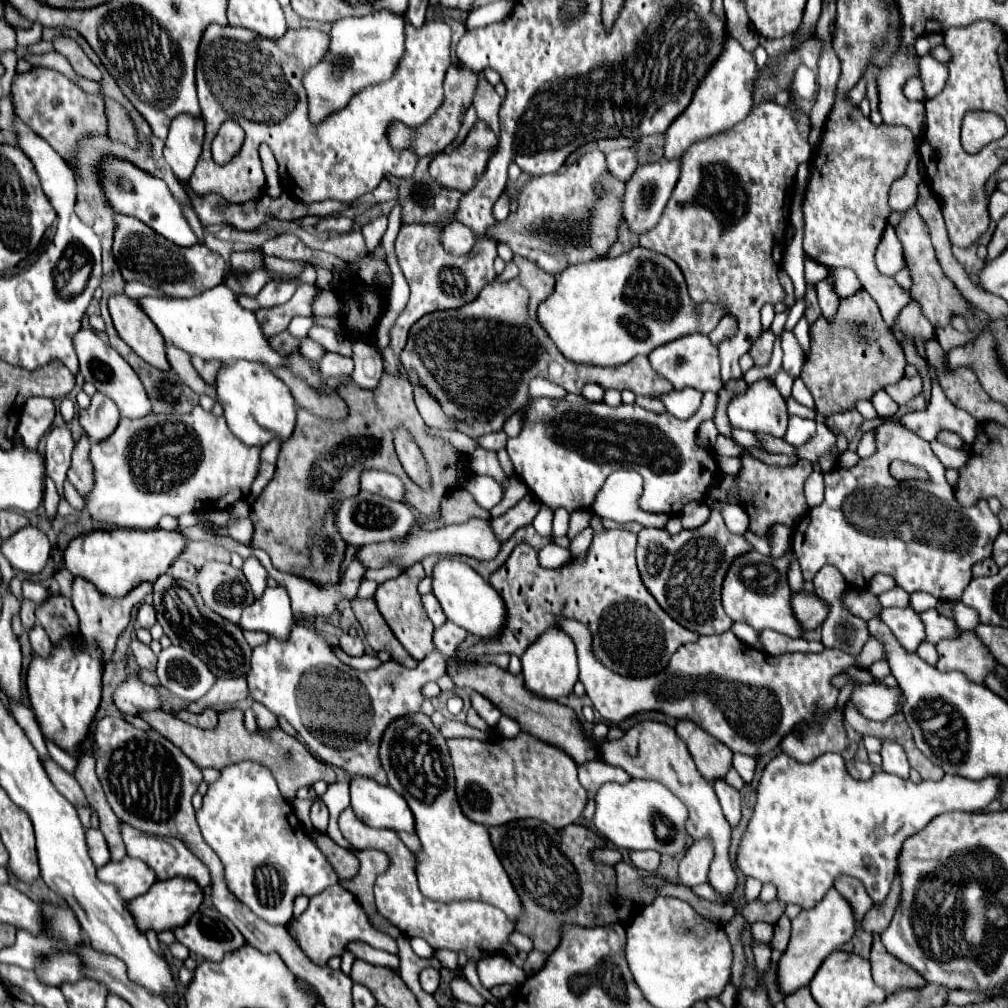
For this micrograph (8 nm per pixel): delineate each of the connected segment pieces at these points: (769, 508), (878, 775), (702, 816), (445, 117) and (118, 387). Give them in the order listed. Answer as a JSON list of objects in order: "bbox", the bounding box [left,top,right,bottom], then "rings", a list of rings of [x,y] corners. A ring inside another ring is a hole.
[{"bbox":[708,455,812,535],"rings":[[[742,455],[740,475],[732,477],[732,475],[721,474],[717,482],[710,487],[708,496],[724,501],[728,487],[732,487],[732,483],[736,483],[740,487],[740,505],[744,505],[744,509],[748,511],[748,515],[752,519],[750,531],[764,535],[764,531],[776,523],[786,525],[786,527],[794,527],[794,523],[808,511],[806,497],[804,497],[804,481],[810,473],[812,473],[810,461],[798,461],[794,467],[780,469],[780,467],[764,465],[762,461],[758,461],[750,455]]]},{"bbox":[738,753,1002,909],"rings":[[[780,753],[778,757],[774,757],[764,773],[762,773],[762,779],[760,779],[760,785],[758,785],[758,801],[756,801],[756,807],[754,807],[754,813],[752,813],[752,819],[750,819],[750,825],[742,837],[742,843],[740,843],[740,851],[738,851],[738,867],[744,871],[746,877],[756,877],[760,879],[762,883],[774,883],[778,887],[778,899],[782,899],[784,903],[796,903],[800,905],[802,909],[812,909],[820,903],[820,899],[826,895],[826,891],[832,887],[834,879],[838,875],[852,875],[852,877],[858,877],[872,903],[874,905],[880,905],[886,897],[888,897],[888,891],[890,891],[890,885],[892,885],[892,879],[894,879],[894,873],[896,873],[896,859],[898,859],[898,851],[900,851],[900,843],[904,843],[904,839],[908,835],[914,835],[916,831],[924,829],[936,815],[942,815],[946,811],[962,811],[962,813],[976,813],[976,811],[982,811],[990,801],[994,801],[998,797],[998,789],[1000,789],[1000,783],[1002,779],[1000,777],[986,777],[982,781],[970,781],[970,779],[964,779],[964,777],[958,777],[958,775],[944,775],[940,781],[920,781],[920,783],[912,783],[910,779],[900,779],[896,775],[890,775],[886,771],[876,771],[868,781],[856,781],[848,775],[846,771],[846,765],[844,765],[844,759],[838,755],[838,753],[824,753],[820,755],[818,759],[814,759],[812,763],[796,763],[794,759],[790,759],[788,755]]]},{"bbox":[596,721,738,903],"rings":[[[644,721],[632,727],[622,739],[616,739],[616,741],[598,739],[596,743],[598,743],[596,751],[604,763],[622,767],[632,779],[652,779],[652,781],[662,783],[686,805],[688,835],[692,839],[708,839],[714,847],[714,859],[710,863],[708,883],[718,891],[718,895],[726,903],[738,887],[738,877],[730,863],[730,827],[720,811],[720,803],[716,799],[714,787],[710,783],[704,783],[704,777],[700,775],[700,771],[696,771],[696,765],[692,763],[692,755],[688,755],[688,749],[684,747],[684,743],[676,739],[676,731],[656,721]]]},{"bbox":[388,65,476,157],"rings":[[[450,65],[448,73],[446,73],[446,81],[444,81],[444,91],[446,91],[446,99],[442,103],[442,107],[436,111],[436,115],[432,115],[426,123],[422,123],[416,129],[410,129],[402,123],[394,123],[388,131],[388,139],[392,139],[392,147],[396,149],[410,149],[414,151],[418,157],[426,157],[432,153],[442,153],[458,135],[462,121],[464,121],[464,113],[466,107],[472,105],[472,97],[476,91],[476,75],[464,67],[456,67]]]},{"bbox":[74,329,152,417],"rings":[[[80,329],[74,335],[74,351],[78,355],[80,375],[84,377],[84,381],[92,383],[96,387],[96,391],[100,391],[106,397],[110,397],[112,401],[116,401],[122,417],[144,417],[152,411],[150,399],[148,399],[138,375],[134,373],[134,369],[100,335],[96,335],[96,331]]]}]

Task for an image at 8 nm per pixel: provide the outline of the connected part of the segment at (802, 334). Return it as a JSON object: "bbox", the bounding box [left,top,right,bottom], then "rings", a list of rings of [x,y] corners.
{"bbox":[793,316,810,357],"rings":[[[803,316],[795,328],[793,329],[793,333],[797,338],[802,350],[804,351],[805,357],[808,357],[810,350],[810,335],[809,335],[809,324],[805,316]]]}

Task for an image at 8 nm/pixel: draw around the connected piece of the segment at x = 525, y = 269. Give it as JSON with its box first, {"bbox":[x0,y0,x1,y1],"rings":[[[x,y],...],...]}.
{"bbox":[400,255,672,439],"rings":[[[514,255],[514,263],[520,269],[516,279],[486,285],[478,299],[456,311],[424,315],[412,327],[400,355],[404,367],[416,371],[420,383],[438,401],[446,417],[454,419],[454,427],[460,433],[478,439],[486,433],[500,431],[504,421],[528,403],[528,383],[534,377],[544,377],[576,395],[580,395],[586,383],[598,383],[618,391],[630,389],[646,397],[672,391],[672,385],[652,369],[644,355],[618,367],[580,365],[566,359],[548,339],[546,331],[536,329],[536,309],[552,295],[556,279],[540,271],[536,263],[520,259],[520,255]]]}

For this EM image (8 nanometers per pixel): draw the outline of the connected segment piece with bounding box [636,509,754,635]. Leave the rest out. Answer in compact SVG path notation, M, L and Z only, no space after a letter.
M714 509L710 519L702 527L692 529L692 531L682 529L680 533L670 535L666 529L642 529L638 533L636 559L638 559L638 571L640 571L644 587L676 623L680 623L682 627L686 627L698 635L720 635L720 633L730 631L730 627L734 625L734 621L728 619L728 615L722 609L720 593L722 593L724 575L728 573L728 569L736 557L746 555L750 551L754 551L752 545L744 537L732 535L728 531L728 527L724 525L720 509Z

